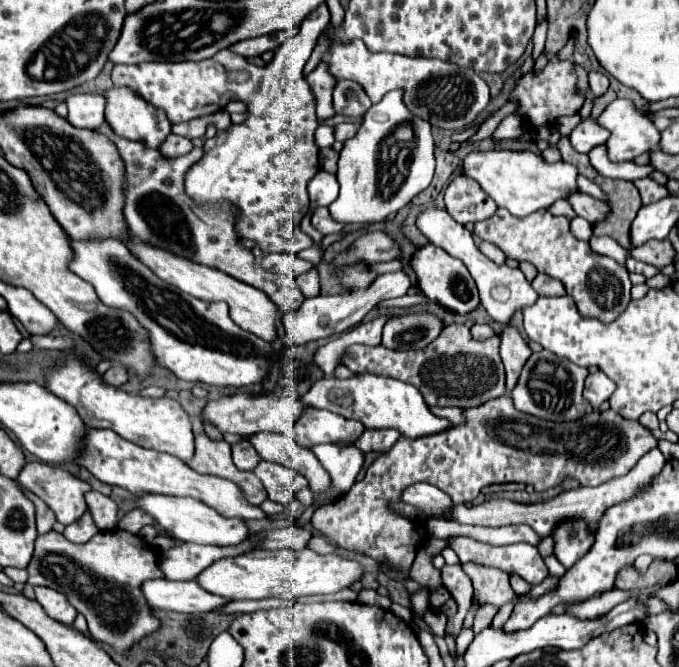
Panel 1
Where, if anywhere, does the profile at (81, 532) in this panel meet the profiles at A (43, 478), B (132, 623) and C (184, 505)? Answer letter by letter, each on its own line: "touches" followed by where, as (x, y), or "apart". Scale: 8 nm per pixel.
A: touches (77, 519)
B: touches (79, 543)
C: apart

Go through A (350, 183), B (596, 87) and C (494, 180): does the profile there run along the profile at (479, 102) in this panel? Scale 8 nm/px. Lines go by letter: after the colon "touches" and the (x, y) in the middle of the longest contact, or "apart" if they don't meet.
A: touches (406, 106)
B: apart
C: apart

